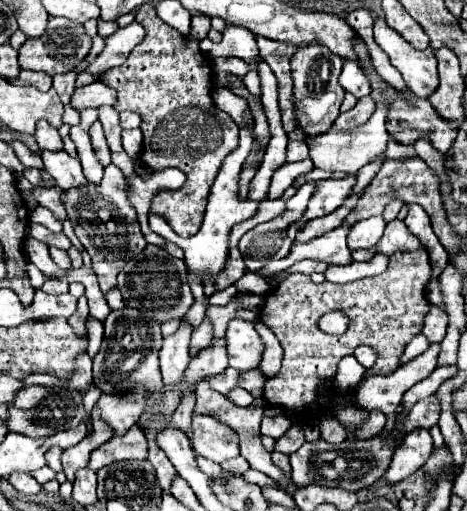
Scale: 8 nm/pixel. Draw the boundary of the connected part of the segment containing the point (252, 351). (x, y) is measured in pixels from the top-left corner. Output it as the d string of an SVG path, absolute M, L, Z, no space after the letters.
M235 318L229 322L227 328L227 352L229 352L229 366L243 372L259 368L265 344L261 336L255 332L253 322Z

